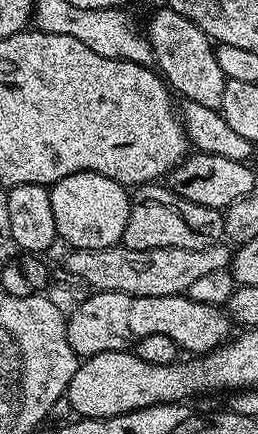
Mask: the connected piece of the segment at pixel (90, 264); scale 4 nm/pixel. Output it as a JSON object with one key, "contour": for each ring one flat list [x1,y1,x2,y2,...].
{"contour":[[225,243,198,249,159,247,151,251,131,251,122,244,106,249,74,249,63,262,64,269,87,279,94,290,123,295,185,295,191,283,203,275,211,275,211,271,229,269,230,265,231,249]]}

